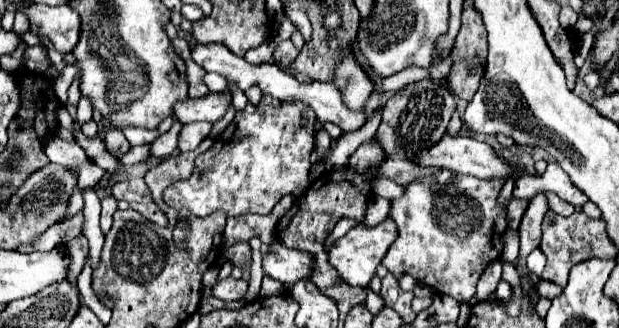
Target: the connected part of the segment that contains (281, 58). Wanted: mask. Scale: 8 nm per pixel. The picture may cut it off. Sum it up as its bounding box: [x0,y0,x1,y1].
[273,41,299,65]

